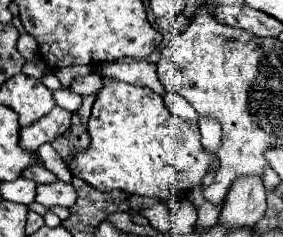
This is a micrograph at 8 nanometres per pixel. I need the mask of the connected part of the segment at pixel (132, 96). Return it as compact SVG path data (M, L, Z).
M104 78L104 88L96 94L96 102L92 106L92 116L88 120L88 134L92 138L90 146L86 152L82 154L76 154L76 158L68 164L70 172L74 176L80 176L84 182L88 182L90 186L94 186L96 190L102 190L102 192L108 192L108 190L126 190L128 194L138 194L138 196L150 196L150 198L160 198L160 200L170 200L170 198L178 198L178 196L184 196L186 192L184 190L190 190L192 186L200 184L200 180L204 178L204 174L208 172L208 166L212 164L212 154L208 154L204 148L202 148L202 142L200 142L200 132L198 132L198 124L196 122L190 122L190 120L182 120L178 118L176 114L172 114L166 106L164 106L164 100L162 96L158 96L156 92L152 92L150 88L140 88L140 86L134 86L134 84L126 84L126 82L120 82L120 80L114 80L114 78Z

